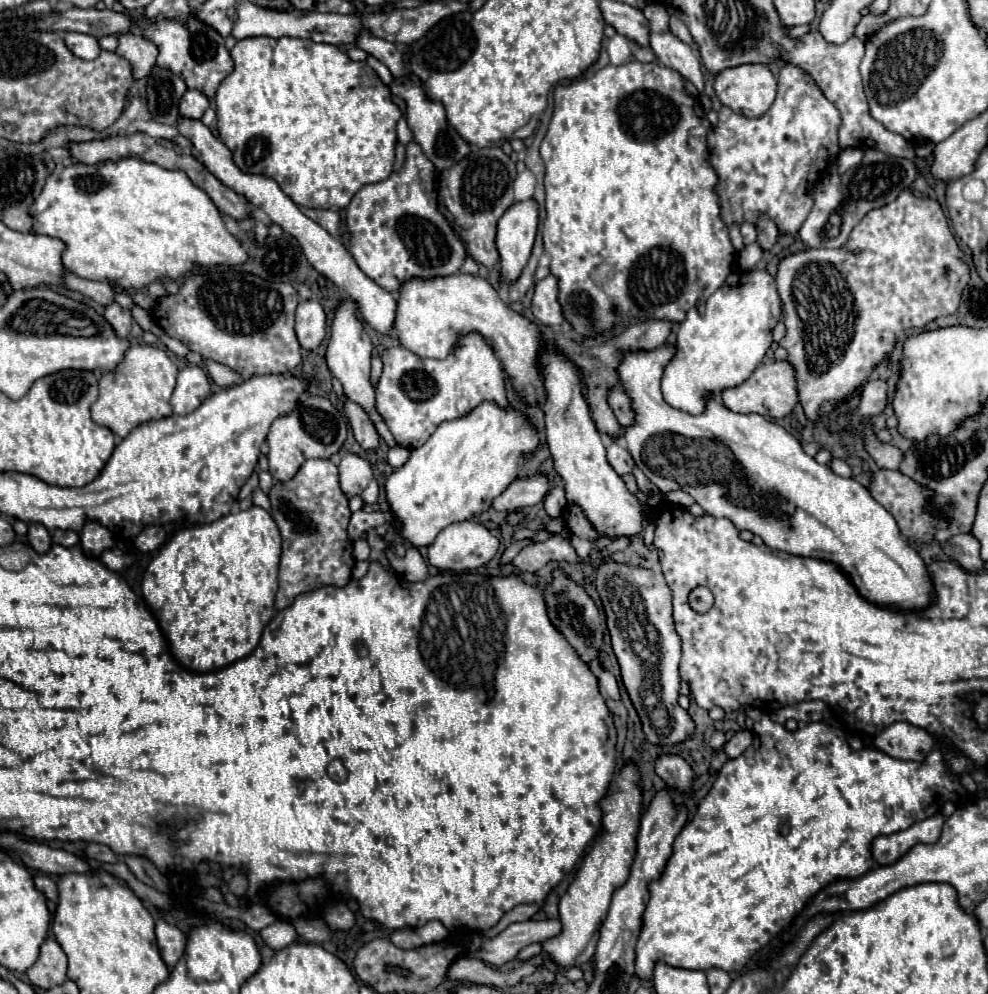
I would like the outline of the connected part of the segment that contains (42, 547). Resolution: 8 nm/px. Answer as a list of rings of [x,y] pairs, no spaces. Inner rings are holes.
[[[31,523],[27,539],[37,553],[47,553],[51,549],[51,535],[41,523]]]

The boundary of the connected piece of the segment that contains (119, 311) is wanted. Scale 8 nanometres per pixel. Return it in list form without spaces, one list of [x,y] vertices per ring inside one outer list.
[[[111,303],[105,307],[105,319],[113,327],[119,339],[125,339],[131,331],[131,311],[119,307],[117,303]]]

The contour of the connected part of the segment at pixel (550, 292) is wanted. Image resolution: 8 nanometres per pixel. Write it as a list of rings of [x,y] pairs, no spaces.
[[[553,275],[537,281],[531,299],[531,313],[535,315],[535,319],[549,327],[559,327],[563,323],[563,313],[557,303],[557,279]]]

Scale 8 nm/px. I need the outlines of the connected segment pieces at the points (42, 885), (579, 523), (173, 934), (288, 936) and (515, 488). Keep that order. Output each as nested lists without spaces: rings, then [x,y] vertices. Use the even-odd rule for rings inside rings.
[[[37,875],[37,877],[35,877],[35,887],[37,887],[41,893],[45,893],[45,897],[47,897],[49,901],[59,903],[57,883],[55,883],[51,877],[47,877],[47,875]]]
[[[567,505],[565,511],[563,511],[563,517],[565,517],[565,521],[567,521],[569,531],[573,531],[577,537],[589,539],[589,541],[593,541],[593,539],[599,537],[599,535],[593,531],[593,527],[589,525],[589,521],[583,517],[583,513],[581,513],[579,507]]]
[[[157,919],[155,933],[157,933],[157,943],[159,943],[161,957],[167,963],[167,967],[173,969],[177,965],[179,957],[185,953],[187,937],[179,927],[175,927],[175,925],[171,925],[163,919]]]
[[[279,919],[277,923],[261,929],[259,933],[261,933],[263,941],[271,949],[277,949],[277,951],[283,949],[283,947],[287,947],[287,945],[291,945],[291,943],[295,943],[295,941],[299,941],[299,935],[297,935],[295,927],[289,921],[283,921],[283,919]]]
[[[537,473],[531,477],[517,477],[495,501],[493,509],[509,511],[517,507],[531,507],[545,499],[549,491],[549,479],[545,473]]]

